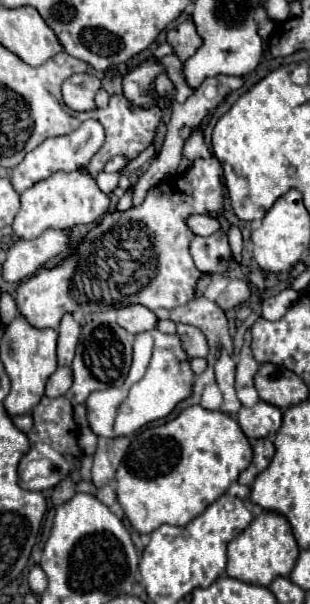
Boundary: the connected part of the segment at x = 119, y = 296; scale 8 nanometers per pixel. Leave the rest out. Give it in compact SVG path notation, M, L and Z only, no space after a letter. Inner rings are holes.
M215 157L209 159L195 159L191 169L183 175L175 175L169 181L153 185L143 203L131 207L127 211L113 211L105 213L103 219L87 231L83 241L77 249L67 255L59 265L51 269L41 269L27 281L23 281L17 289L17 307L21 315L35 327L51 327L57 329L59 321L65 313L101 313L107 309L121 309L133 303L145 305L151 311L155 309L173 309L179 305L189 303L195 295L195 283L201 277L201 271L195 267L189 243L193 241L193 231L187 225L191 215L209 215L219 217L223 215L223 167Z

